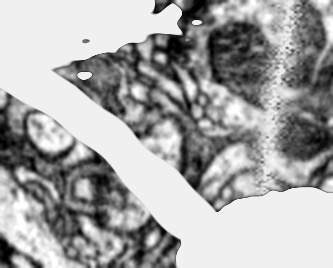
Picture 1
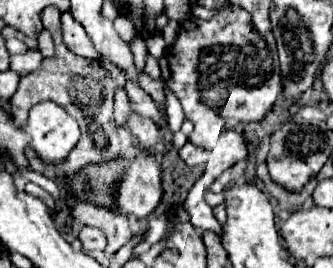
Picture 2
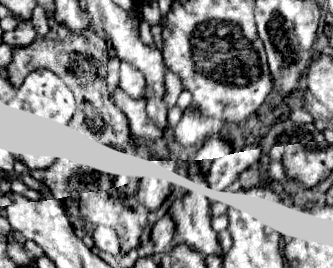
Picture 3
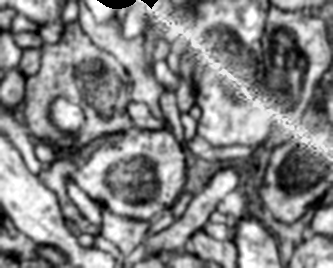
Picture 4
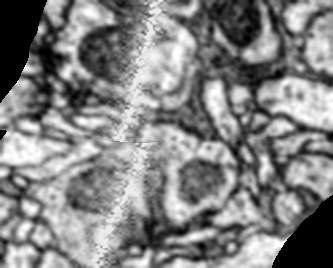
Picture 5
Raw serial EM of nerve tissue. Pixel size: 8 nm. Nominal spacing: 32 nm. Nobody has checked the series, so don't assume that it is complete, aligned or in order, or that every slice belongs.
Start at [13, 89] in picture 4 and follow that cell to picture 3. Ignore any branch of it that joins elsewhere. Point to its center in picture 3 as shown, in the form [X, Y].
[0, 56]

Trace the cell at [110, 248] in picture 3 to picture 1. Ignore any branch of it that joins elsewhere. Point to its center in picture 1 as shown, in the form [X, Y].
[85, 248]

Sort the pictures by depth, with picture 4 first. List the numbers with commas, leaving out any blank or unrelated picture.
4, 5, 1, 2, 3

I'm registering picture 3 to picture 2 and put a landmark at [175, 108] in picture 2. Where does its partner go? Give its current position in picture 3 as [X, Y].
[170, 81]

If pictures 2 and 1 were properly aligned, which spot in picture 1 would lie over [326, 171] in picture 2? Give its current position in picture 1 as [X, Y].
[331, 165]

